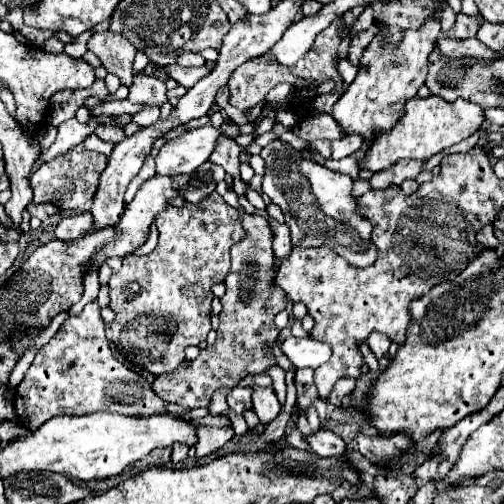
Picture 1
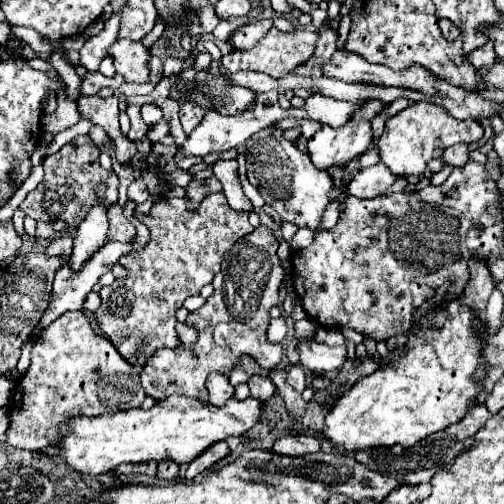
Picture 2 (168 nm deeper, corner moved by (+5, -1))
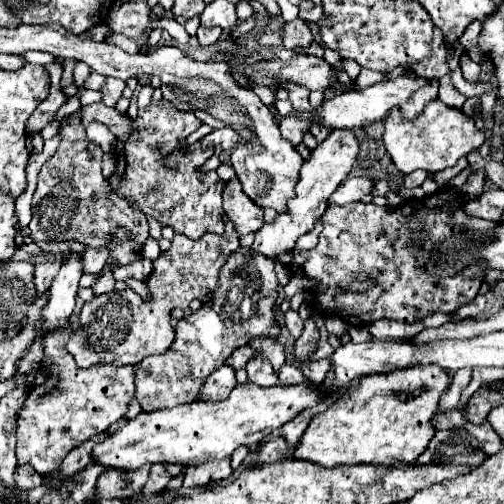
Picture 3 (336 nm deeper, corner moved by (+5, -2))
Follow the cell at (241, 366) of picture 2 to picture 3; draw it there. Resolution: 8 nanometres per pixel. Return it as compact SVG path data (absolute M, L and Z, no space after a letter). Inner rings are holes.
M250 345L240 347L240 349L236 349L236 351L230 355L230 359L226 361L226 365L230 365L232 369L244 369L246 363L250 361L250 357L254 357L254 353L256 353L256 351L254 351Z

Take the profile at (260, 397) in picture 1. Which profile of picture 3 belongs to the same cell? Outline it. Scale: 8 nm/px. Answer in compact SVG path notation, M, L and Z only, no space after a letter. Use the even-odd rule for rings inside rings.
M260 355L250 359L246 371L248 371L248 379L258 387L274 387L278 383L278 375L272 371L272 365Z

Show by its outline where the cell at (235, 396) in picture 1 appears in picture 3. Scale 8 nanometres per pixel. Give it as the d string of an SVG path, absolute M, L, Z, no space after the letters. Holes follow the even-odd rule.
M228 365L216 369L206 383L202 385L202 399L206 401L222 401L222 397L230 395L230 389L234 389L234 369L230 369Z

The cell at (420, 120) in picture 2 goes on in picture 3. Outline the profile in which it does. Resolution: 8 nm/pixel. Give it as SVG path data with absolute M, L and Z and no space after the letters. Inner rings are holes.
M436 99L430 101L430 105L426 105L426 109L422 109L422 113L414 119L404 119L396 109L390 111L384 121L382 141L386 145L392 163L400 173L408 175L416 169L426 169L430 173L436 173L446 167L454 167L462 155L468 155L470 151L478 149L484 143L484 133L478 131L472 117Z

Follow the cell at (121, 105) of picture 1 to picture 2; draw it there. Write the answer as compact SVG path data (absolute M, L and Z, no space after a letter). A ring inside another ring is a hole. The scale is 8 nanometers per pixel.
M58 51L52 53L50 64L65 82L68 98L70 98L72 102L76 102L76 100L79 99L82 79L77 75L75 69L67 62L65 55L62 55Z

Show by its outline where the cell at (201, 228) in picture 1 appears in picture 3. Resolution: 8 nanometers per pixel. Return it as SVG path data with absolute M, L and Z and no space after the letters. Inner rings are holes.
M226 215L224 221L226 233L222 233L222 237L206 233L202 239L194 241L190 237L182 237L180 233L174 235L172 247L168 251L162 251L160 257L154 259L154 269L146 279L146 283L150 283L152 301L144 301L132 289L124 289L98 295L90 303L84 303L78 331L66 345L66 349L76 359L76 365L138 365L148 355L164 353L174 341L170 311L178 307L187 308L194 297L208 297L208 293L216 287L220 267L226 263L230 253L240 249L240 235L236 233L234 223Z

